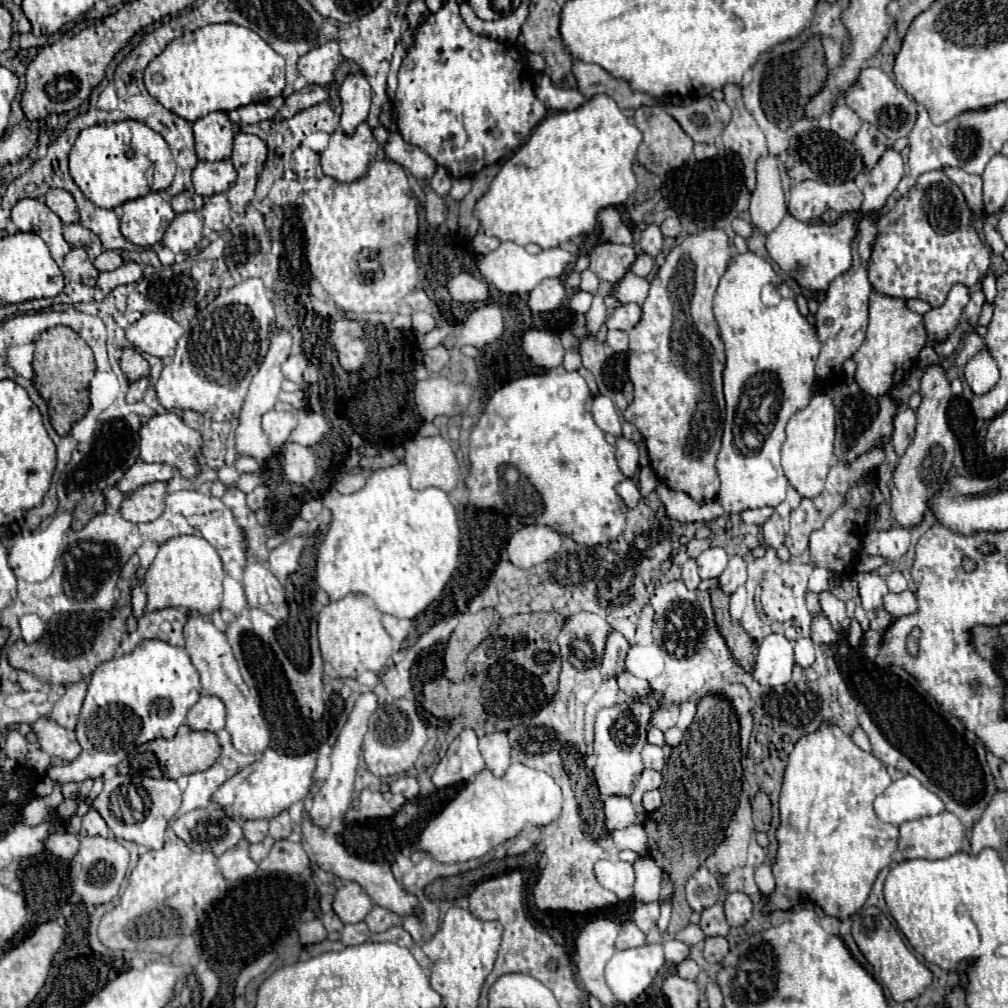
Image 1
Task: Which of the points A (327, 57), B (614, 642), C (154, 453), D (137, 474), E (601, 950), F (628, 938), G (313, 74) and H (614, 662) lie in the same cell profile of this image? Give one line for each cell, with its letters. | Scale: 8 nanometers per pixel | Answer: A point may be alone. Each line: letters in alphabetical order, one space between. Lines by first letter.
A G
B H
C
D
E
F

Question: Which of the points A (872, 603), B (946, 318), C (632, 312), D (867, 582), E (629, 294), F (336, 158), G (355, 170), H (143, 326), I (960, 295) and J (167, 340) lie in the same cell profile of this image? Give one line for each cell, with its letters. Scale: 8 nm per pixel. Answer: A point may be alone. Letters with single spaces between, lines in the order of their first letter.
A D
B I
C
E
F G
H J

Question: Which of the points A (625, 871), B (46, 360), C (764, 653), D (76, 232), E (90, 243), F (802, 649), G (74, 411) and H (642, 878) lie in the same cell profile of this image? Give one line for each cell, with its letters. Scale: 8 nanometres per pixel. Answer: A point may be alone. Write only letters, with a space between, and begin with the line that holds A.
A
B G
C
D E
F
H

